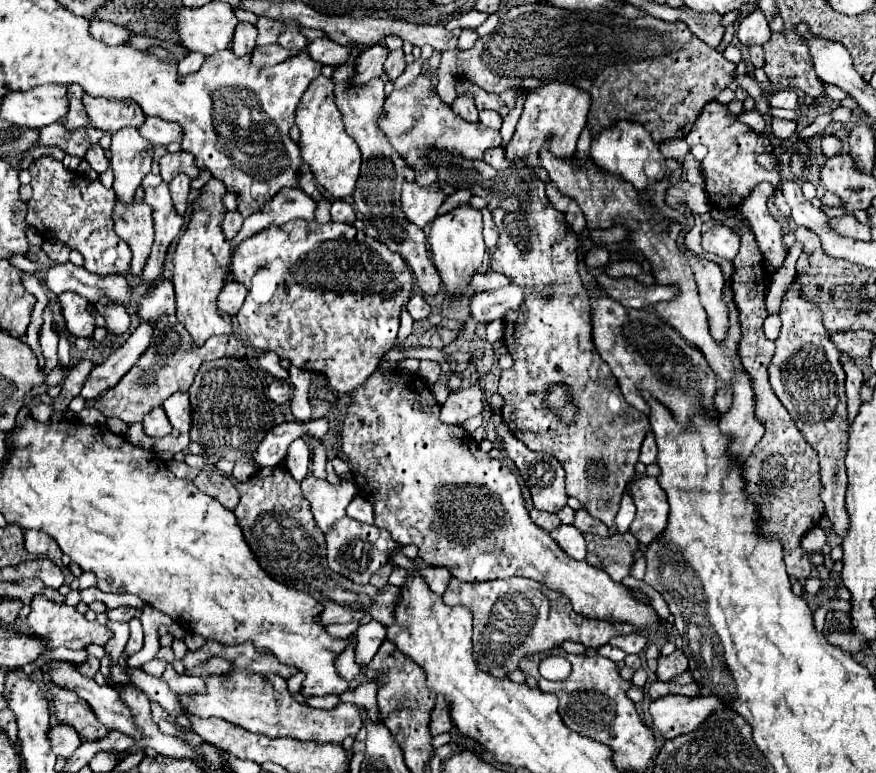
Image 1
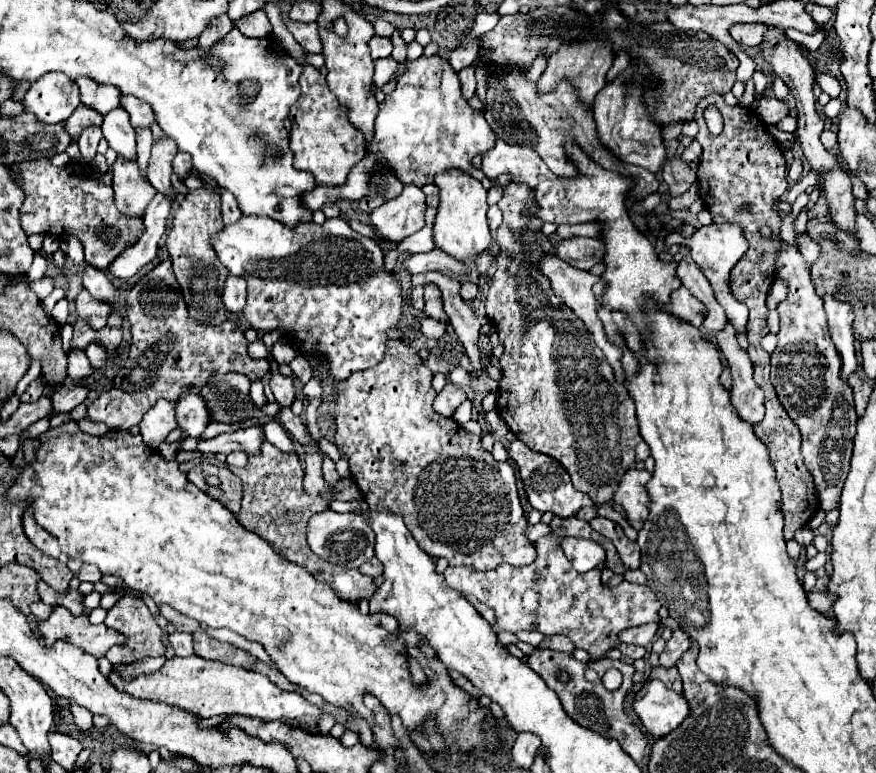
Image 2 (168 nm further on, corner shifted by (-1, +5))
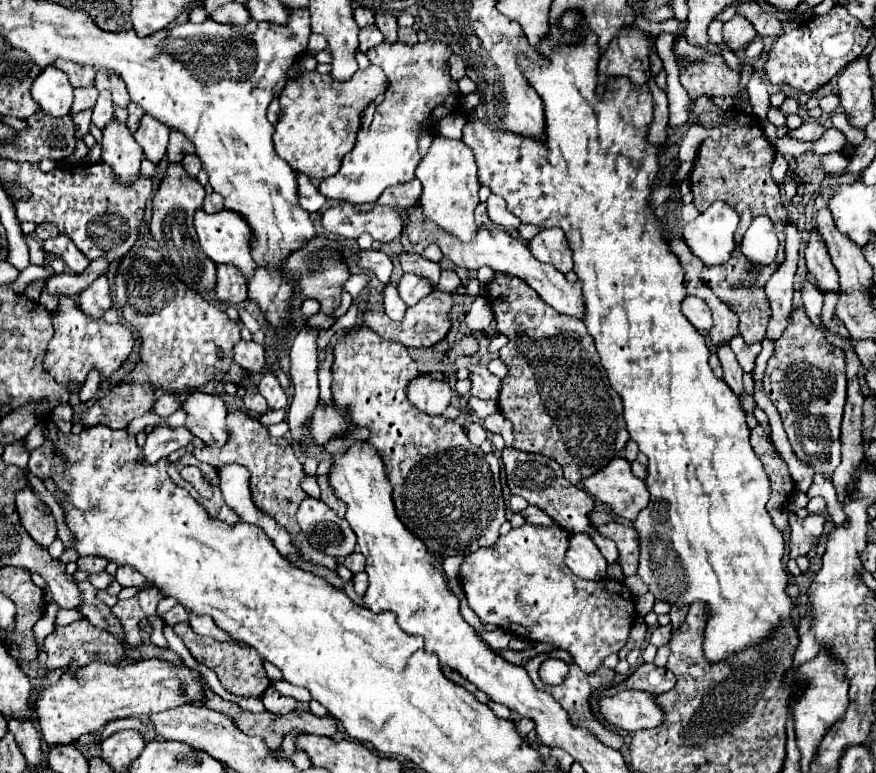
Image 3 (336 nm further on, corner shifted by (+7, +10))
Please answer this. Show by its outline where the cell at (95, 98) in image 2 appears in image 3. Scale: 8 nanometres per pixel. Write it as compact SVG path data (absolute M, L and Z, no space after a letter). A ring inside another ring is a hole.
M58 62L58 68L68 74L68 80L74 88L94 88L96 72L90 66L78 66L74 62Z

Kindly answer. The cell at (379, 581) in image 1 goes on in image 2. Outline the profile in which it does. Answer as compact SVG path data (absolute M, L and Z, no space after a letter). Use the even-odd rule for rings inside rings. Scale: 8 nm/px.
M374 557L374 559L366 561L366 563L362 563L360 571L362 571L364 575L370 575L370 577L380 577L380 575L382 575L382 563Z

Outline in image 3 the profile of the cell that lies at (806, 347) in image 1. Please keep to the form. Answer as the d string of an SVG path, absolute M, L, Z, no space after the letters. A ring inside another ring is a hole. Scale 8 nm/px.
M796 308L788 316L784 334L774 342L774 354L766 364L762 380L768 398L782 416L798 460L828 476L840 466L840 422L846 402L844 368L844 352L826 342L804 308Z

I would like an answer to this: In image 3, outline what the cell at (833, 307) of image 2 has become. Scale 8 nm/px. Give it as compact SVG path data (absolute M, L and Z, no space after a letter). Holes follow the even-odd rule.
M810 234L810 242L806 246L806 266L808 266L808 272L816 278L816 284L822 292L840 294L838 272L832 266L826 244L818 234Z

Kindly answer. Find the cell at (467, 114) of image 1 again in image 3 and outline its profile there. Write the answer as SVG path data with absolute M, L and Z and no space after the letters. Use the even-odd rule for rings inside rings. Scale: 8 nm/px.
M452 54L450 56L450 76L452 76L452 80L460 80L460 78L464 78L466 76L466 66L464 66L464 62L462 62L462 58L460 56L456 56L456 54Z

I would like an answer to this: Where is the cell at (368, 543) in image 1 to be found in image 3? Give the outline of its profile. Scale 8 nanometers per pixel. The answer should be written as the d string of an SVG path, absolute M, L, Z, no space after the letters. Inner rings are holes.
M310 496L304 498L296 512L296 518L312 548L334 558L346 558L356 552L354 530L346 518L340 518L322 500Z

